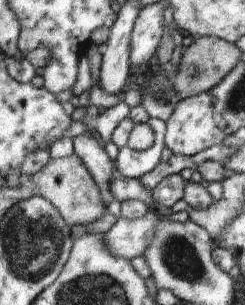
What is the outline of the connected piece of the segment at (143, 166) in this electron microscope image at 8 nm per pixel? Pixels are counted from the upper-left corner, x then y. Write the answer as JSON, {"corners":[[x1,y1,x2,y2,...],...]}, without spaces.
{"corners":[[150,118,147,123,155,134,154,144,145,151,137,151,128,146,122,147,114,161,116,170,126,178,139,179,146,172,156,168,161,161,160,155,166,145,167,123,157,118]]}

